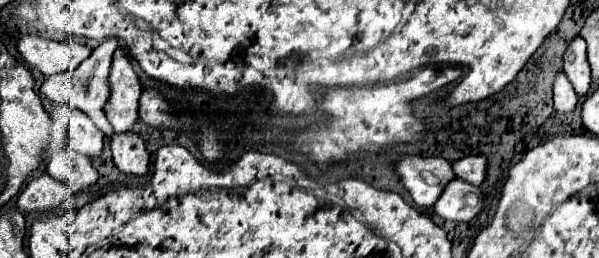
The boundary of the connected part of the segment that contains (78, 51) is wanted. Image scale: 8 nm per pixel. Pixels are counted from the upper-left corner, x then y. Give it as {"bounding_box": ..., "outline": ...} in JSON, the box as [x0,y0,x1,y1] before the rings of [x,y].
{"bounding_box":[18,35,94,77],"outline":[[[26,35],[18,41],[18,51],[24,61],[42,71],[46,77],[76,69],[94,51],[88,43],[80,41],[52,41],[36,35]]]}

